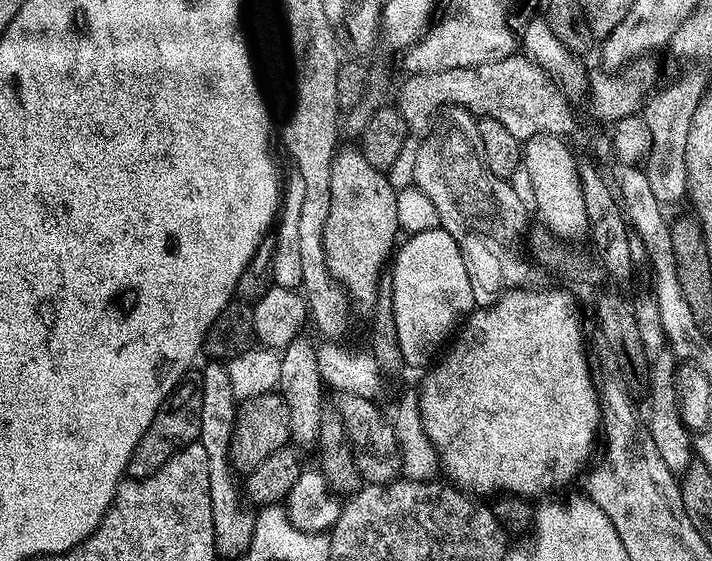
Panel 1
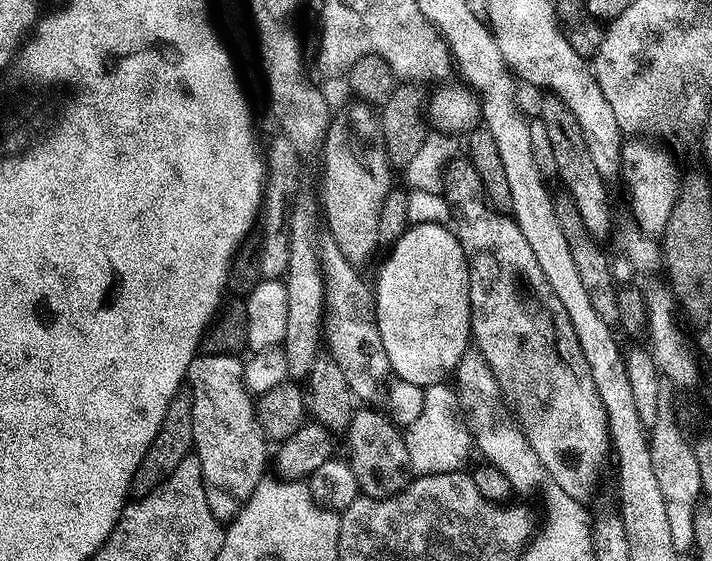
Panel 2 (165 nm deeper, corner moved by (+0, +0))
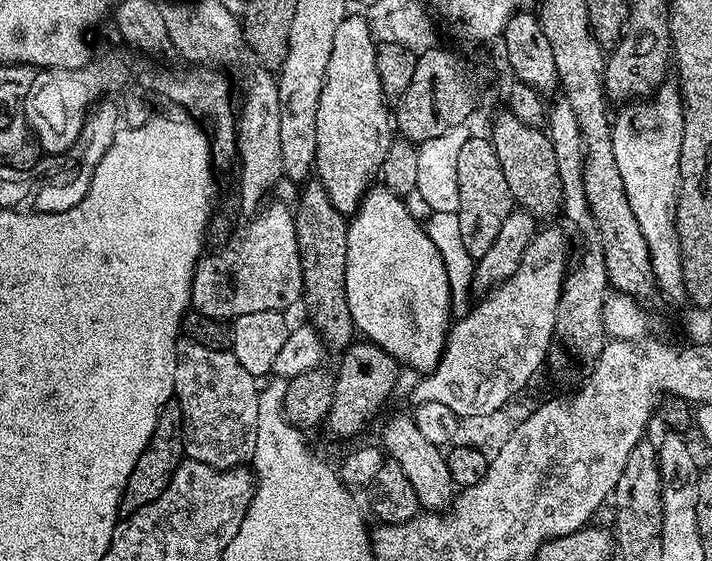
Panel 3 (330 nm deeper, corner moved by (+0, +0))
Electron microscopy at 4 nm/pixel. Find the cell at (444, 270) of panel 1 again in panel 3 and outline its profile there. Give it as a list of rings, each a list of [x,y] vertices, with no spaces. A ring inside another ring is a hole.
[[[383,186],[369,187],[360,207],[348,220],[346,242],[346,302],[350,306],[355,331],[365,341],[377,344],[401,365],[413,368],[416,374],[427,374],[438,366],[448,342],[452,315],[450,283],[446,266],[433,242],[425,232],[425,225],[406,210],[403,199]]]

